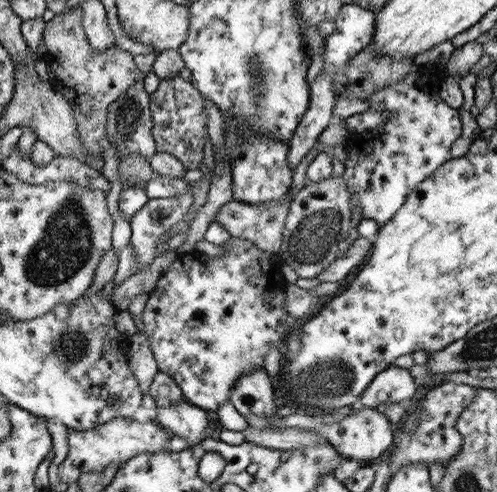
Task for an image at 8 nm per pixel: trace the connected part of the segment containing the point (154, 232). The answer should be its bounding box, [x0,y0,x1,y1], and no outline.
[129,183,194,271]

